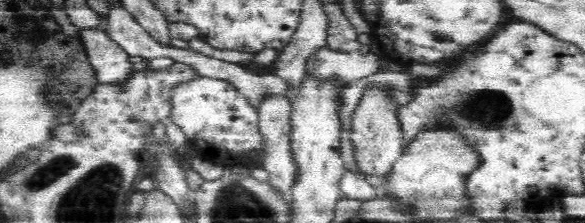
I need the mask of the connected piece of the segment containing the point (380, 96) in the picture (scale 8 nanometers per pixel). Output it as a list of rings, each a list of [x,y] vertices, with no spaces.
[[[370,83],[361,90],[356,106],[349,114],[349,142],[352,143],[356,161],[362,171],[381,175],[400,156],[405,145],[402,122],[398,116],[402,105],[394,100],[394,87],[388,83]]]

